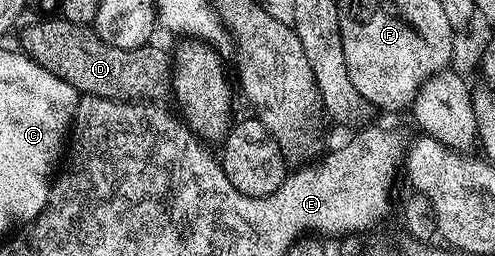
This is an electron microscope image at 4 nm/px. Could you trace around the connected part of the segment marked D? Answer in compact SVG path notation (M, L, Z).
M37 19L34 25L29 25L21 33L20 52L26 53L35 63L39 63L51 75L59 75L71 87L77 89L78 94L86 97L106 97L112 101L137 101L145 99L149 92L168 78L171 73L171 57L164 53L154 43L146 43L138 49L124 49L111 47L99 39L99 35L92 29L83 25L76 25L64 19Z

